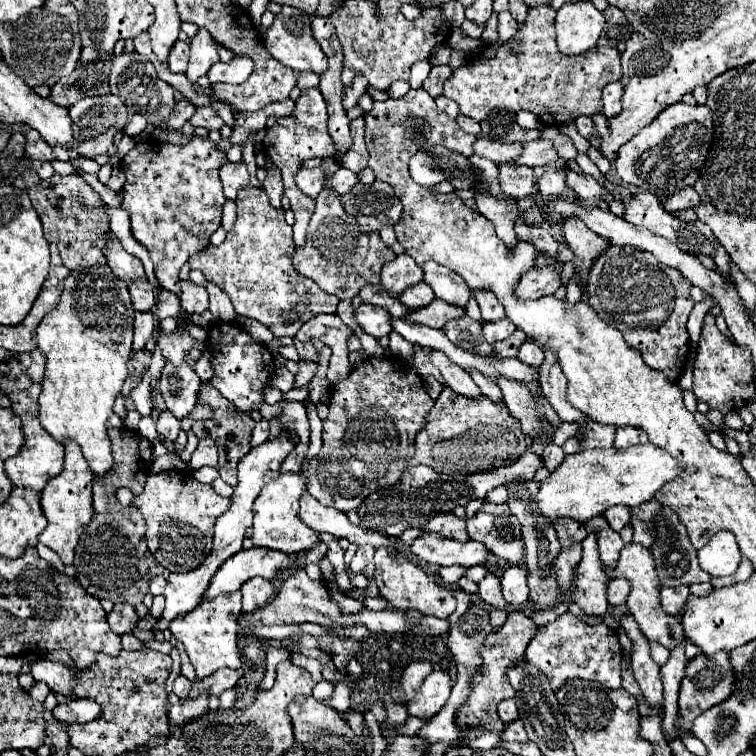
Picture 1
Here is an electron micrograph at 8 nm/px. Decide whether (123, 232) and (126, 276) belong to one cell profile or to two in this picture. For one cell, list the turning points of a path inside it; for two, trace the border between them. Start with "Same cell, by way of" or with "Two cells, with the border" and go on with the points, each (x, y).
Two cells, with the border (111, 233), (116, 235), (116, 238), (122, 243), (124, 250), (137, 256), (142, 261), (147, 278)

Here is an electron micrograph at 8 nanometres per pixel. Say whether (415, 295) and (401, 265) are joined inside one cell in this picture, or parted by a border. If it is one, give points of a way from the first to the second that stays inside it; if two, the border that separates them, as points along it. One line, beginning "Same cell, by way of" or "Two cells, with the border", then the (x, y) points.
Two cells, with the border (399, 297), (399, 295), (402, 295), (404, 293), (404, 290), (407, 290), (410, 286), (415, 286), (416, 284), (419, 284), (423, 281)

